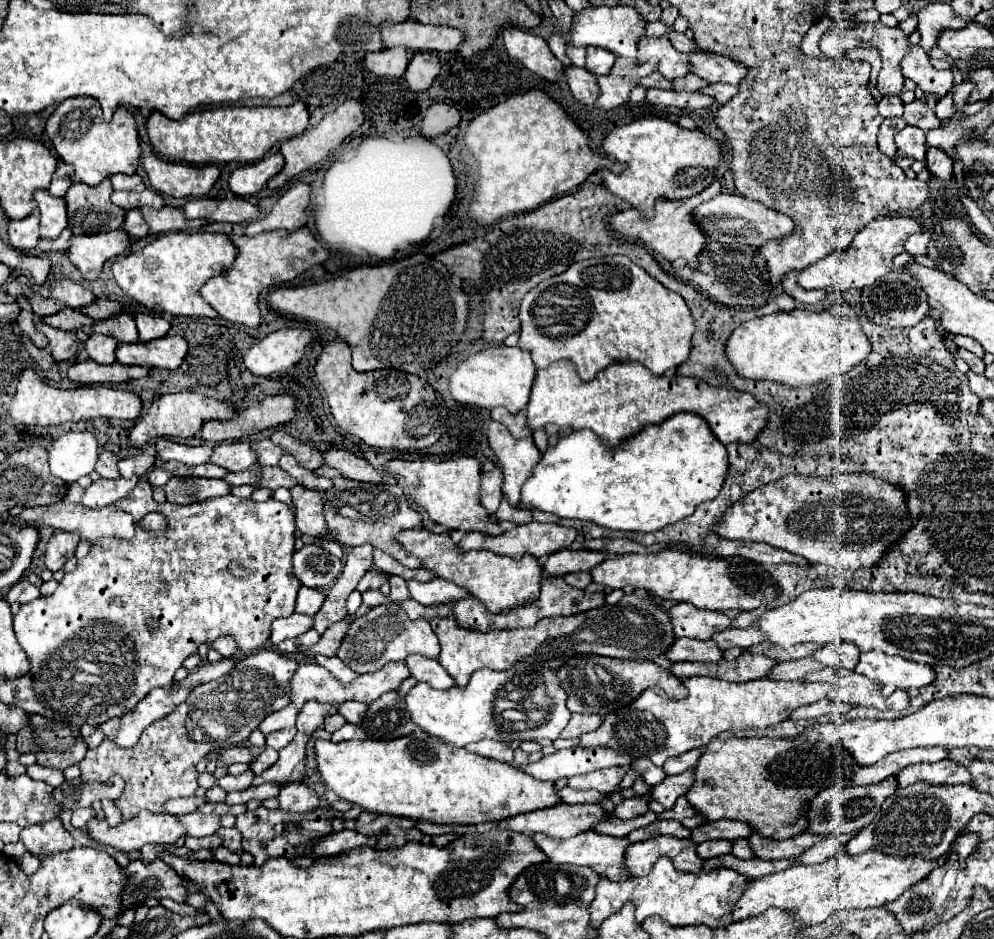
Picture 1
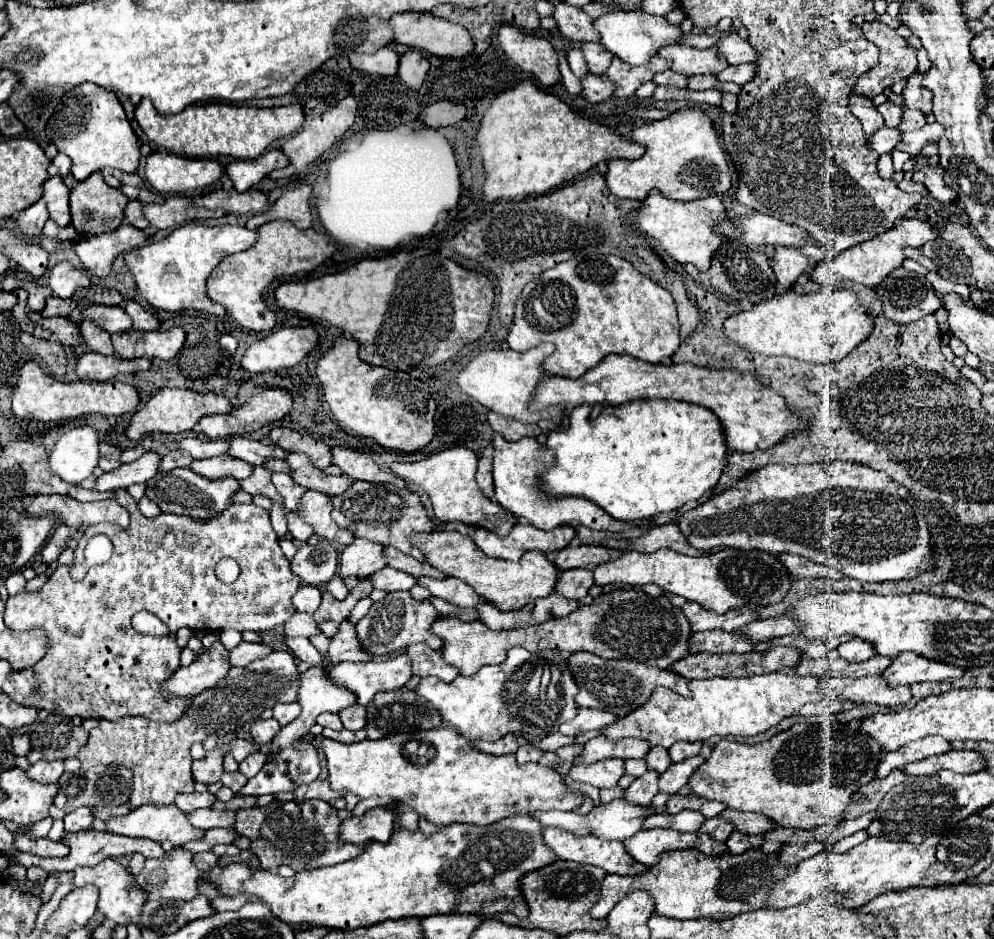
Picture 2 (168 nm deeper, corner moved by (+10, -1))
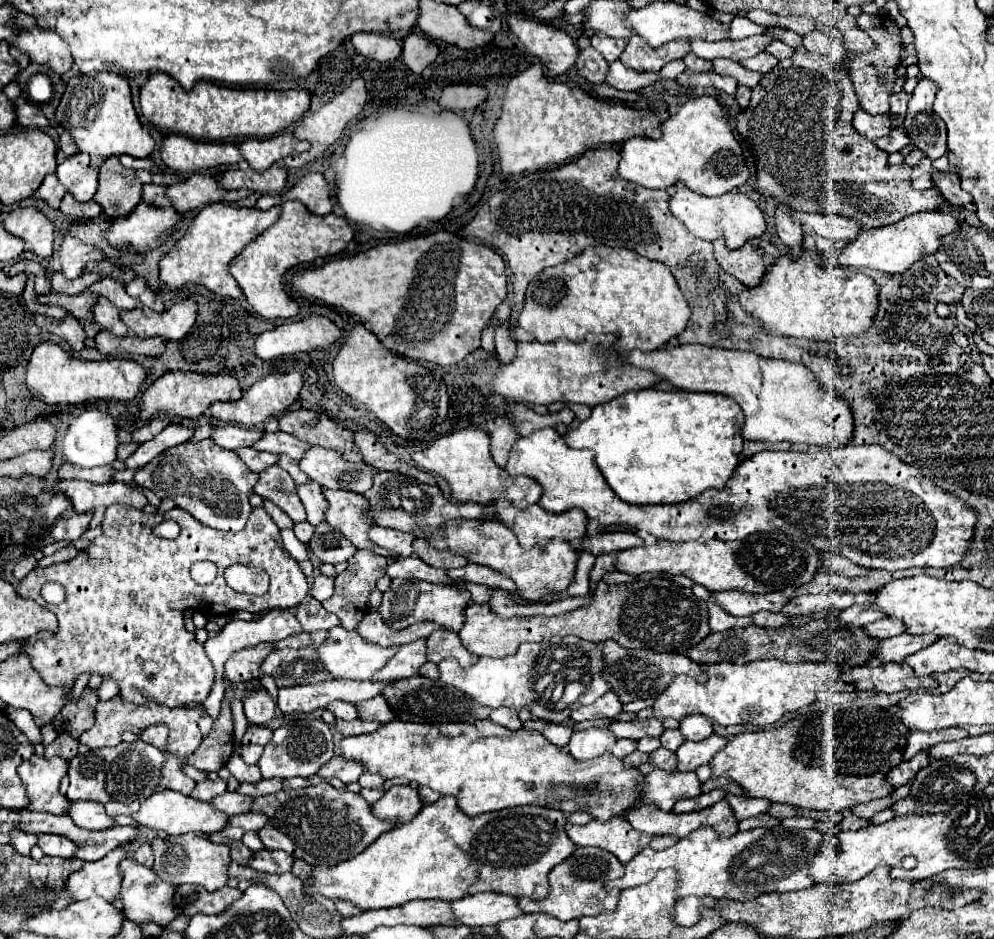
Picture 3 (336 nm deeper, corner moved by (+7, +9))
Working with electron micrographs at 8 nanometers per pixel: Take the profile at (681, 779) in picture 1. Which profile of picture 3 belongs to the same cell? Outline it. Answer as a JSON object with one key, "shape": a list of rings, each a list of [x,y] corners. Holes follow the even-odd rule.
{"shape":[[[715,733],[709,739],[703,739],[697,743],[685,741],[677,749],[677,757],[679,757],[677,771],[695,771],[697,767],[709,763],[713,759],[713,755],[719,753],[725,745],[727,745],[727,739],[721,735],[715,735]]]}

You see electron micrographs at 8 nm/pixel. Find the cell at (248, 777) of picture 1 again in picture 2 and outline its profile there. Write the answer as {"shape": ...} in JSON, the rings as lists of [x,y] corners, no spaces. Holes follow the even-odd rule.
{"shape":[[[236,771],[236,773],[222,773],[222,779],[220,781],[222,781],[224,787],[230,787],[236,793],[238,789],[242,789],[246,785],[248,779],[240,771]]]}

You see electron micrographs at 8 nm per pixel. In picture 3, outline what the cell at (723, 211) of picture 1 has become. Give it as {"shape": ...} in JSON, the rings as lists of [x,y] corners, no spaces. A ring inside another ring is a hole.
{"shape":[[[797,213],[795,219],[813,233],[821,233],[829,239],[847,239],[853,241],[859,231],[861,223],[853,219],[845,219],[843,215],[809,215],[809,213]]]}

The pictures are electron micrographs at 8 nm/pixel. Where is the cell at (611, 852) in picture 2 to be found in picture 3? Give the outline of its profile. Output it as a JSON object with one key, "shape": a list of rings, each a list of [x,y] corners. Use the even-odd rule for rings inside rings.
{"shape":[[[615,817],[607,823],[589,821],[587,825],[581,825],[581,827],[567,823],[565,831],[567,831],[569,839],[573,839],[575,845],[607,849],[621,863],[629,863],[645,847],[667,849],[669,845],[673,845],[679,839],[679,837],[641,835],[639,831],[633,831],[633,827],[627,819],[621,819],[621,817]]]}

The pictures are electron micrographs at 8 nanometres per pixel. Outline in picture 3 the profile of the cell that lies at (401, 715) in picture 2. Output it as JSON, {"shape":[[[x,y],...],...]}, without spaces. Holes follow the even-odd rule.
{"shape":[[[421,675],[403,679],[403,681],[395,683],[393,687],[389,685],[383,691],[383,697],[387,699],[391,709],[395,711],[397,719],[409,721],[409,723],[431,723],[431,725],[475,723],[479,719],[487,719],[489,711],[491,711],[489,707],[481,707],[479,703],[473,703],[473,699],[469,699],[469,695],[465,695],[463,691],[457,691],[457,687],[449,687],[447,683],[431,681],[431,679],[421,677]]]}

